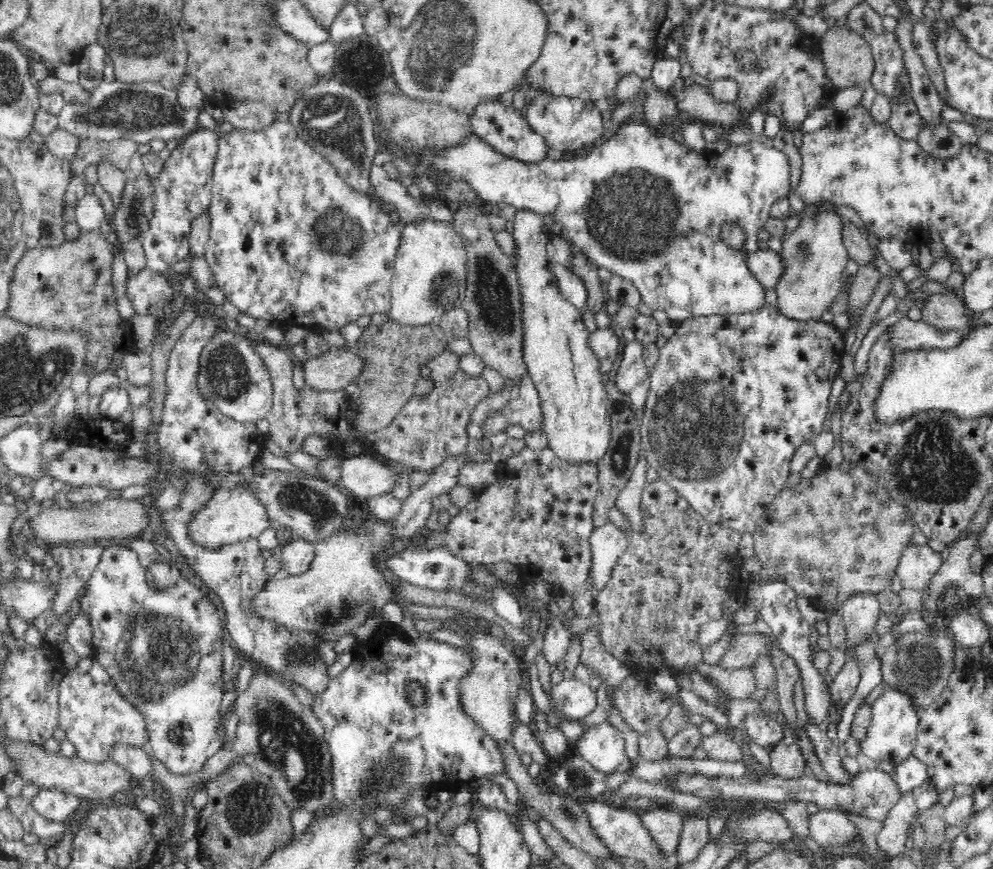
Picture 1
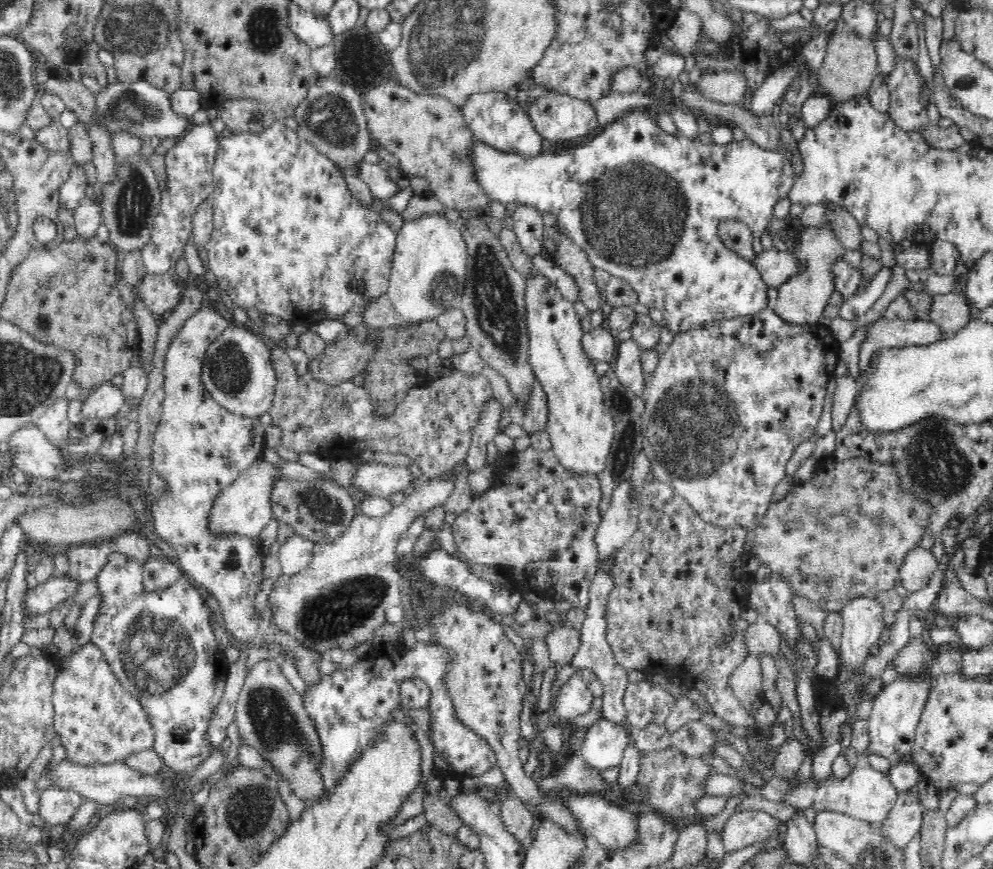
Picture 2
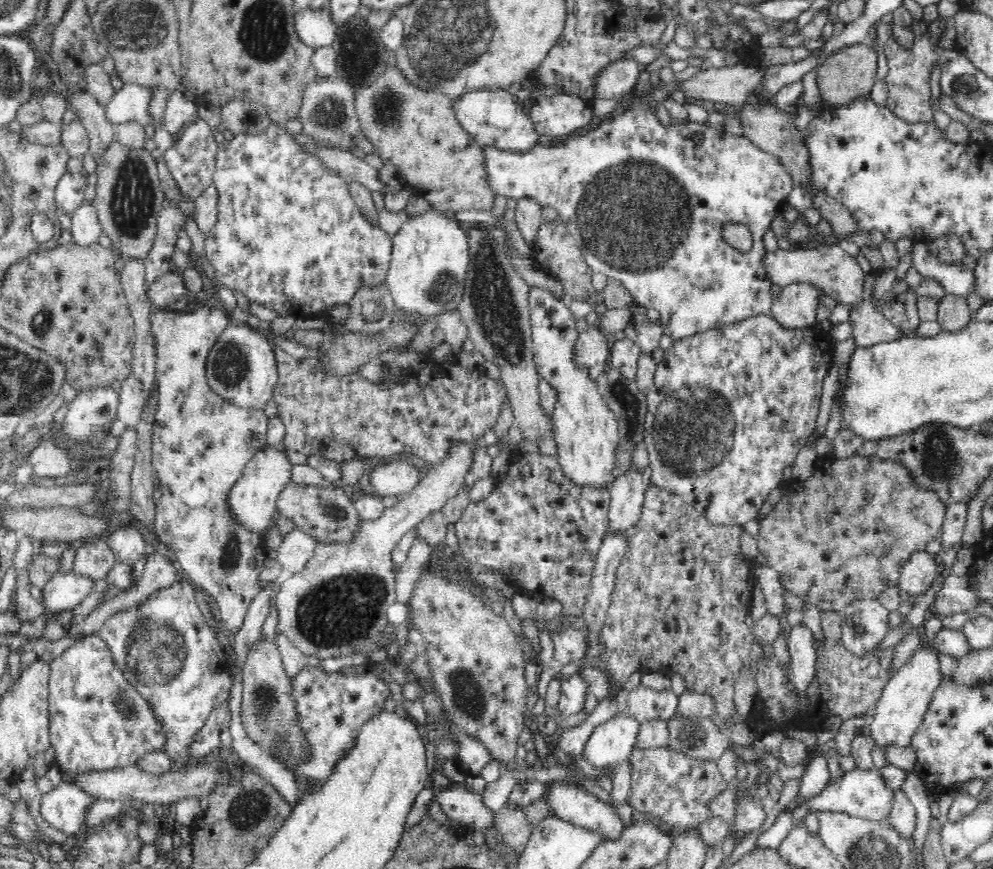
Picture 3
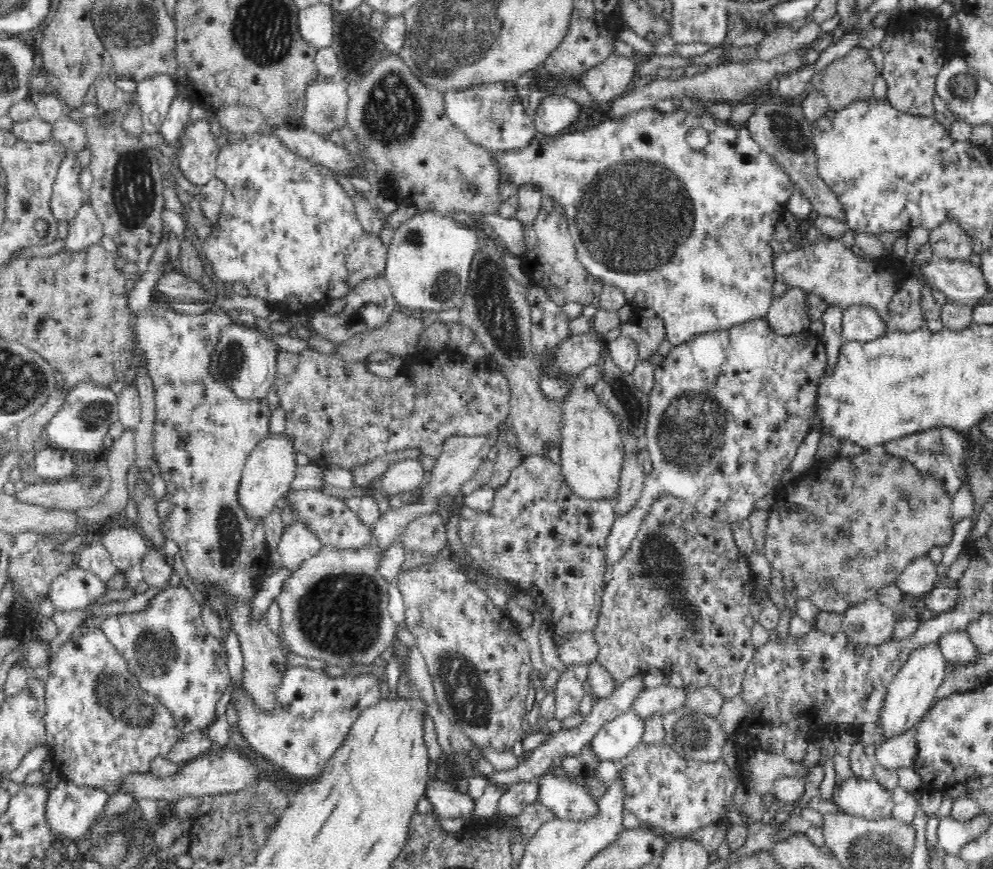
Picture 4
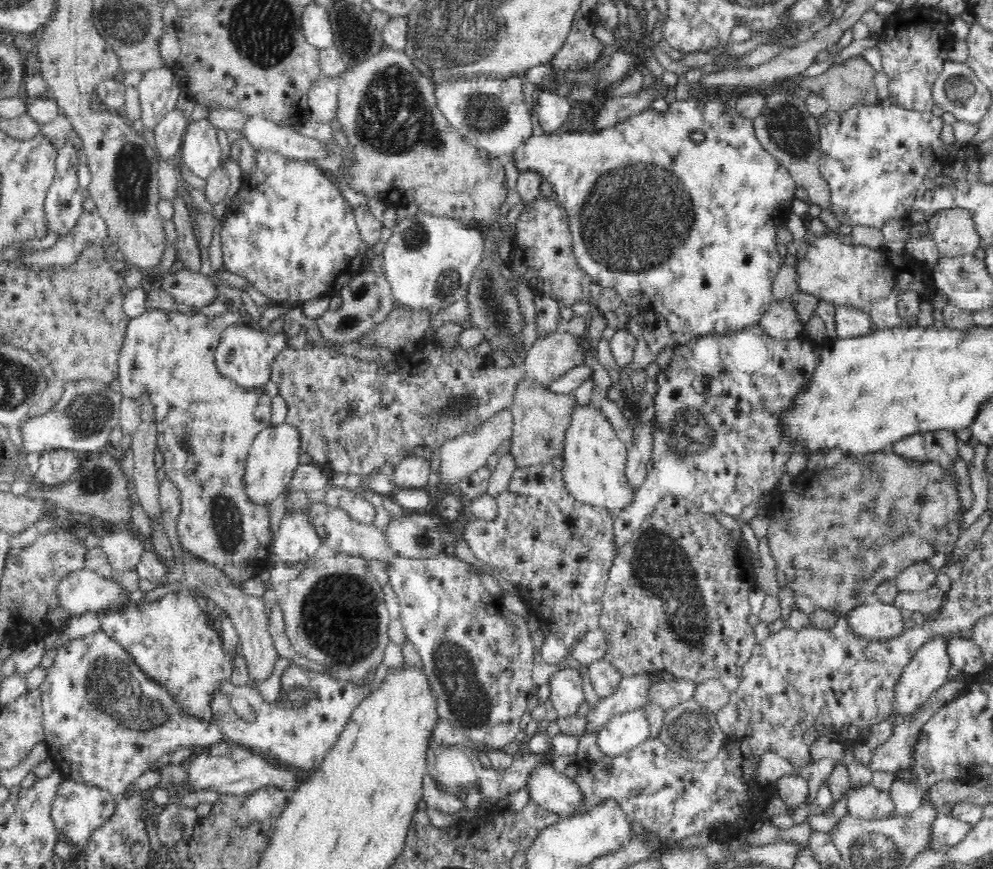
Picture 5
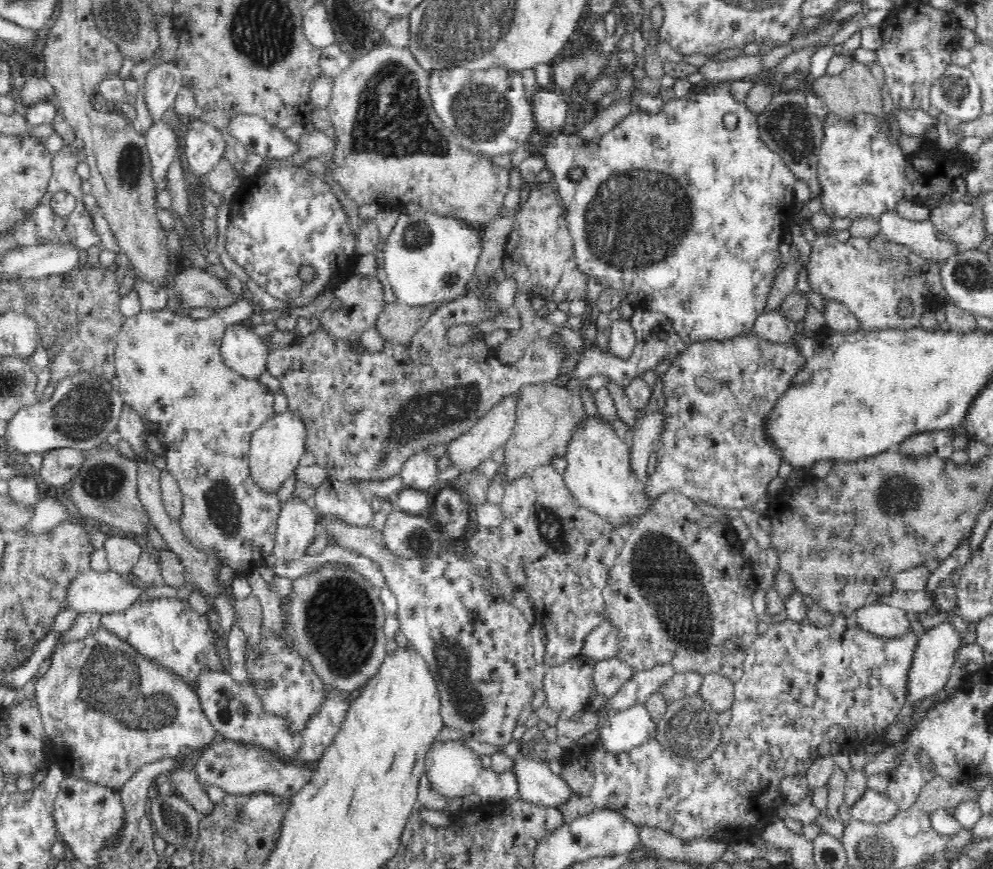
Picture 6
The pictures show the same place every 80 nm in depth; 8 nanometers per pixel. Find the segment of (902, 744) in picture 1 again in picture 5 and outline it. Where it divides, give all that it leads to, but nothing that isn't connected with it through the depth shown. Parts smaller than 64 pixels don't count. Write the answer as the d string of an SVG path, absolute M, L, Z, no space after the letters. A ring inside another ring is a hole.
M934 635L930 637L926 644L913 655L913 658L905 666L900 682L897 684L897 703L892 718L896 716L906 716L918 710L941 686L944 686L948 679L948 670L952 666L949 654L950 637L954 635Z

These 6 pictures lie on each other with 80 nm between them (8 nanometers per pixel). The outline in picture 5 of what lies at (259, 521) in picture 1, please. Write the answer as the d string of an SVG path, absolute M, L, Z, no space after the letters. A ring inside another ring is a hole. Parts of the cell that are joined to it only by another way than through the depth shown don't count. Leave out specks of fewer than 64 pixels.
M289 421L276 424L276 426L270 424L256 433L249 445L244 474L246 491L249 492L250 499L256 501L257 504L270 505L286 488L300 464L301 440L300 429Z

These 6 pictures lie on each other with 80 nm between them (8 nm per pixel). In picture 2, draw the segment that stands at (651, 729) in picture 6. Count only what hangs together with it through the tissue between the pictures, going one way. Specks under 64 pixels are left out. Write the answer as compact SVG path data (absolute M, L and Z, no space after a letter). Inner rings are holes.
M603 718L588 728L578 753L582 754L584 762L588 762L595 769L605 771L620 764L628 744L628 728Z

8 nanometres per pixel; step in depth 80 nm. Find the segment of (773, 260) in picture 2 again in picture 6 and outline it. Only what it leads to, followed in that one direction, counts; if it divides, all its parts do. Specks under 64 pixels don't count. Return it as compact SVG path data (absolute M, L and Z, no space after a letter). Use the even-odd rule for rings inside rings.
M828 232L824 234L817 234L816 240L811 243L810 262L808 262L808 268L806 269L808 269L808 279L810 279L810 286L812 290L820 293L826 299L834 299L844 304L848 309L848 313L854 316L854 319L856 319L858 324L860 324L859 330L880 331L884 329L906 329L909 326L916 324L914 321L908 322L899 317L898 306L902 298L910 298L916 316L928 310L944 310L946 305L951 304L950 295L946 292L946 289L942 284L942 277L940 276L940 272L942 272L942 266L944 266L944 264L946 264L946 259L928 259L928 257L922 257L922 255L914 253L912 248L908 245L895 243L886 236L876 235L875 237L869 237L858 235L851 236L848 240L846 240L846 242L840 242L836 239L836 236L834 236L832 232Z

